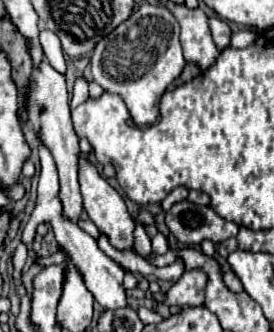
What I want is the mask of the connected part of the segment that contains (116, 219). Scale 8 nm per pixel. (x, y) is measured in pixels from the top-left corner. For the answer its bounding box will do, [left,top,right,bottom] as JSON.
[78,151,134,249]

